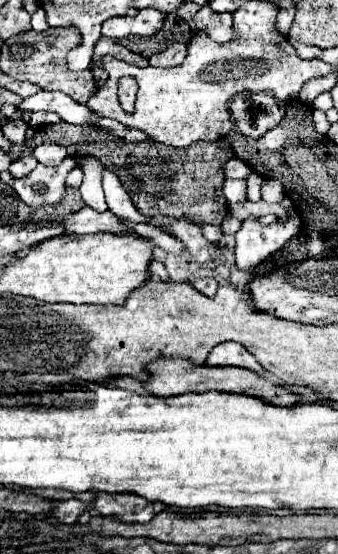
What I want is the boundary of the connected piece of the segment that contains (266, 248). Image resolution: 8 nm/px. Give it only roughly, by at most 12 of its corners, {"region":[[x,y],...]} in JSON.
{"region":[[297,217],[235,233],[237,267],[253,273],[299,231]]}

